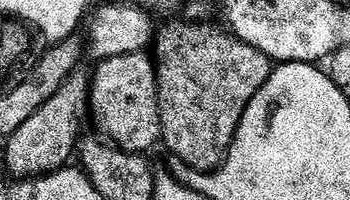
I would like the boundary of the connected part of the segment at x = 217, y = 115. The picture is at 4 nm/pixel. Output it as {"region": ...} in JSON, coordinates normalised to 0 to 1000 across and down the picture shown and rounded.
{"region":[[[497,105],[489,125],[469,130],[466,145],[460,130],[434,205],[434,285],[446,310],[446,340],[451,350],[451,530],[457,535],[469,725],[477,725],[543,840],[543,855],[586,870],[611,860],[614,845],[631,835],[634,800],[651,775],[657,720],[669,710],[669,680],[686,635],[686,595],[697,575],[709,515],[720,515],[720,495],[731,495],[743,435],[754,435],[754,415],[766,415],[777,360],[771,285],[737,255],[731,235],[697,215],[654,155],[637,155],[631,165],[611,125],[551,125],[543,105]]]}

